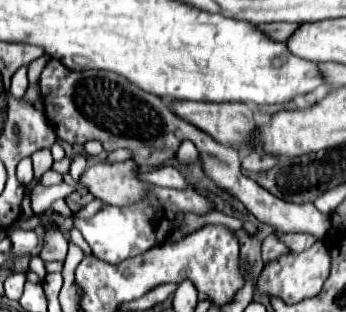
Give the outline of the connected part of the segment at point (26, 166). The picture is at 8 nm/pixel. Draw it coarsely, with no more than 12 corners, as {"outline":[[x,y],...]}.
{"outline":[[30,157],[18,163],[16,175],[20,183],[32,181]]}

